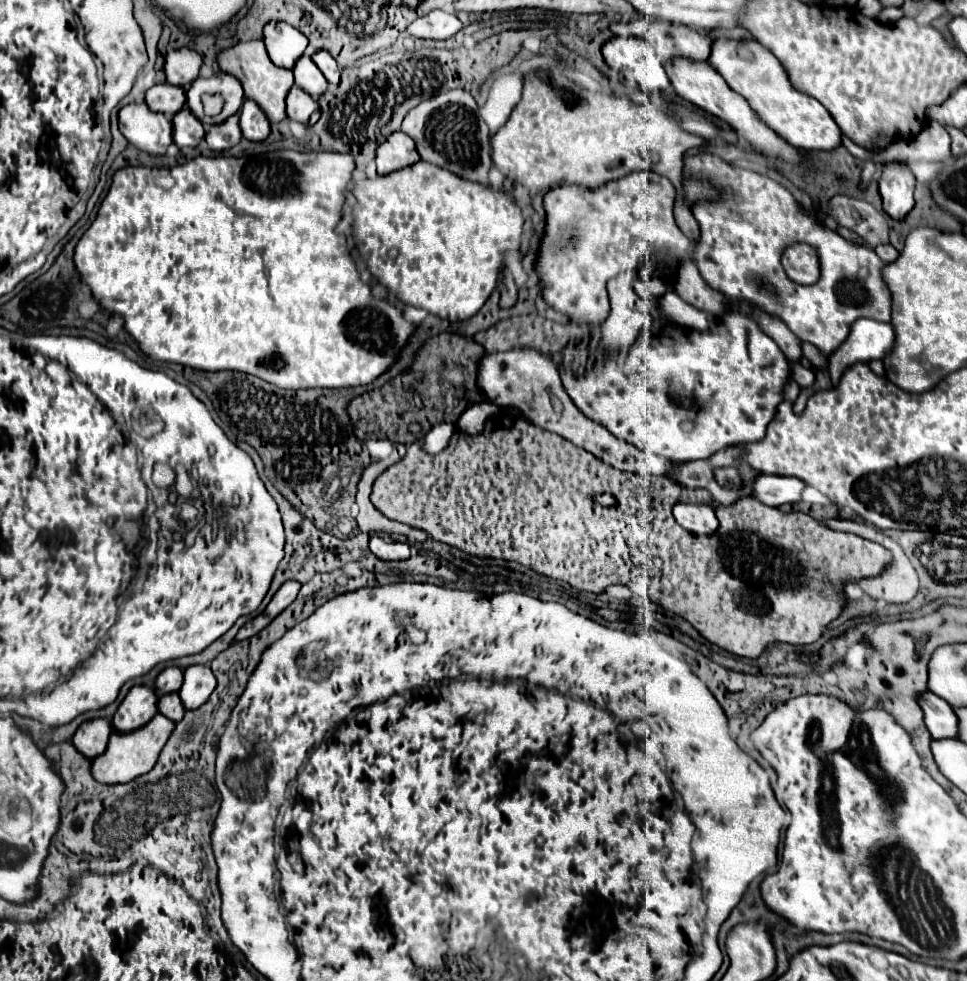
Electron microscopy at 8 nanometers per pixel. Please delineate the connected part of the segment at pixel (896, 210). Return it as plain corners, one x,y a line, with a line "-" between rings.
885,164
879,180
879,194
883,198
883,210
893,220
905,220
913,210
913,188
915,176
903,164

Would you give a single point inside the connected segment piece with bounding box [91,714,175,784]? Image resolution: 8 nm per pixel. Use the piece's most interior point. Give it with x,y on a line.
129,754

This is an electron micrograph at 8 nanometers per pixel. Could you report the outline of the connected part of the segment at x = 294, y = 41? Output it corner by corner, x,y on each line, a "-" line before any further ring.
269,22
263,32
269,58
281,68
291,68
307,48
307,38
287,22

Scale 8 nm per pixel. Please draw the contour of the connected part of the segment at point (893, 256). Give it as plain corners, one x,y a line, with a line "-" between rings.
883,244
883,246
877,246
875,248
875,252
877,252
877,256
885,262
885,264
889,264
889,262
893,262
893,260
897,260
897,256
899,256
899,252
891,246
891,244

